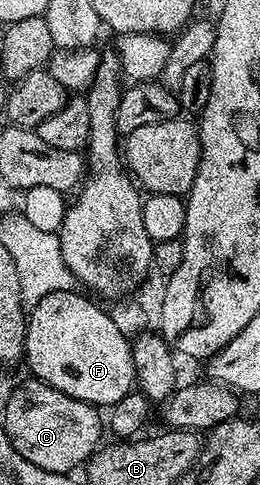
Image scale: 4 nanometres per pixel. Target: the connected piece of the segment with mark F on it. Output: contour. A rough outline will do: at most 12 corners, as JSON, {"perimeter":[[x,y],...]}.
{"perimeter":[[72,289],[31,306],[29,374],[111,407],[133,392],[129,338]]}

